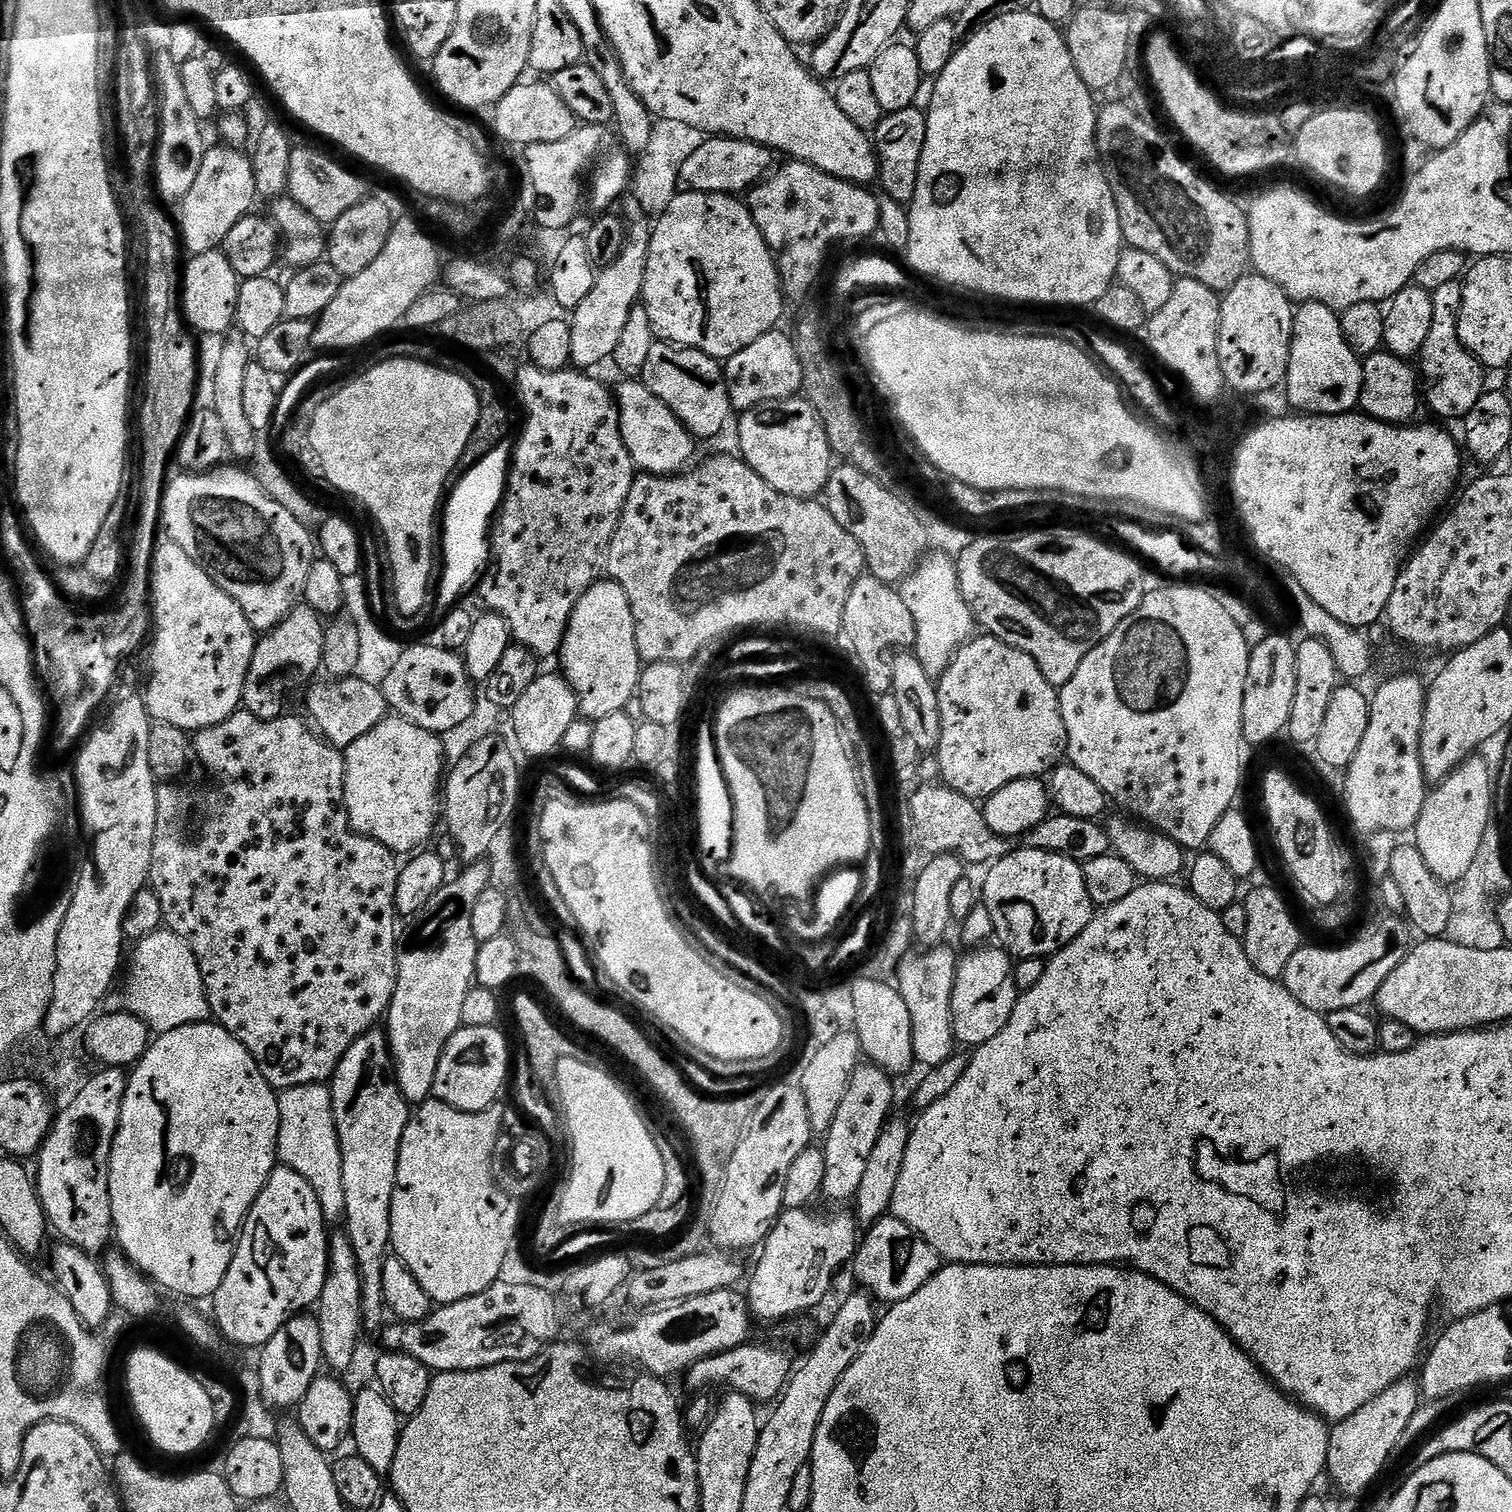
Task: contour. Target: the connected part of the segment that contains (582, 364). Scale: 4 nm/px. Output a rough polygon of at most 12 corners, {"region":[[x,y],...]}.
{"region":[[626,201],[626,241],[571,315],[578,370],[615,355],[643,293],[652,226]]}

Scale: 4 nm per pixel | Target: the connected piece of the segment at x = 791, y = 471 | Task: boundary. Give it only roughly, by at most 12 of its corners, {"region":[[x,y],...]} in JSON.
{"region":[[803,398],[739,413],[739,455],[774,490],[825,491],[834,453]]}

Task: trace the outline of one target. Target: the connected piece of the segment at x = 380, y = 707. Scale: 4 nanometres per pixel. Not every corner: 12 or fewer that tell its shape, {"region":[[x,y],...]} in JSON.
{"region":[[347,676],[306,692],[315,731],[341,750],[390,712],[383,687]]}

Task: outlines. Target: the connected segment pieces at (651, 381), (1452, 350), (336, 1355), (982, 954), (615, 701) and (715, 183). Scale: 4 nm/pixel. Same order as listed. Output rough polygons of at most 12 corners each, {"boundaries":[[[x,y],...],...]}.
{"boundaries":[[[652,343],[650,394],[701,441],[734,416],[721,361]],[[1463,283],[1432,293],[1418,357],[1436,416],[1463,421],[1486,390],[1483,364],[1458,338]],[[347,1235],[328,1242],[316,1321],[323,1363],[344,1374],[364,1322],[358,1258]],[[1003,947],[961,955],[952,1025],[961,1045],[990,1042],[1018,999]],[[626,590],[582,594],[558,653],[583,719],[624,711],[642,661]],[[704,138],[680,192],[744,194],[773,171],[772,149]]]}

